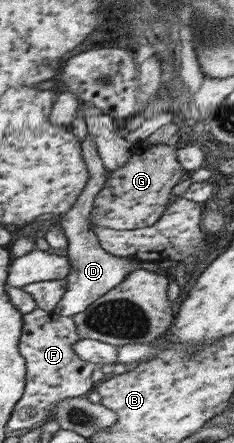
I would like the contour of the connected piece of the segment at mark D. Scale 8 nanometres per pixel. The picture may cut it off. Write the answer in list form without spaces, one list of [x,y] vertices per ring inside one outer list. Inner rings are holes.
[[[88,133],[87,138],[82,142],[82,151],[91,173],[91,180],[89,180],[89,184],[87,184],[78,202],[74,204],[74,208],[71,208],[61,218],[62,227],[65,229],[67,238],[69,238],[68,256],[72,260],[72,271],[66,279],[69,283],[68,291],[57,305],[54,313],[65,317],[79,316],[79,314],[85,312],[98,298],[113,290],[125,278],[128,272],[131,272],[133,268],[139,268],[140,263],[140,261],[134,263],[134,258],[111,255],[101,247],[100,238],[91,224],[91,214],[95,211],[95,198],[101,193],[101,190],[104,190],[108,183],[105,174],[107,174],[109,169],[104,165],[93,136],[90,133]]]

